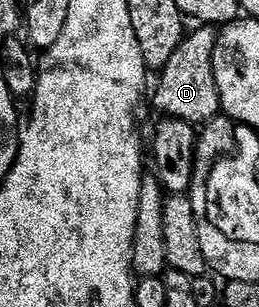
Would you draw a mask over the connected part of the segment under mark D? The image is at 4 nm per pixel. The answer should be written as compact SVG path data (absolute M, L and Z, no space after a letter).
M200 25L192 34L190 31L184 37L177 52L173 52L169 59L169 64L158 71L159 87L155 90L155 106L160 110L160 115L192 124L206 124L220 117L221 96L213 72L213 56L218 39L216 27Z

